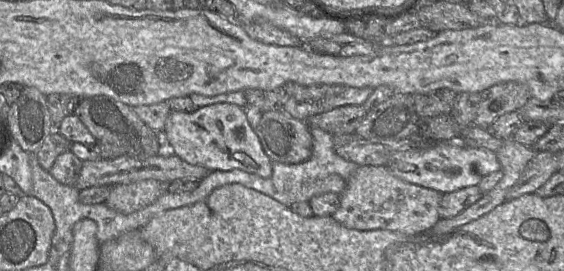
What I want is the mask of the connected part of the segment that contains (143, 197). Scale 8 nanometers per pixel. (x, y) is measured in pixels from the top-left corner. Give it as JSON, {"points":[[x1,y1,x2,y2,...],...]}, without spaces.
{"points":[[154,179,115,184,104,203,119,213,131,214,154,203,167,191,168,184]]}

